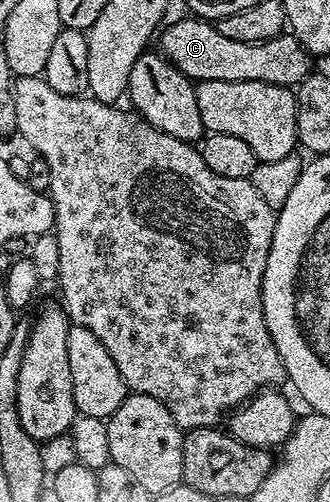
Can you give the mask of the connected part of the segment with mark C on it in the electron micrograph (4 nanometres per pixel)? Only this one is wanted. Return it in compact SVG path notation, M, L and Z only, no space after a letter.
M200 18L188 19L164 25L160 33L162 36L159 52L191 81L267 82L268 84L296 86L310 75L309 51L291 34L282 34L258 44L234 42L224 34L219 34L217 27L210 21Z

